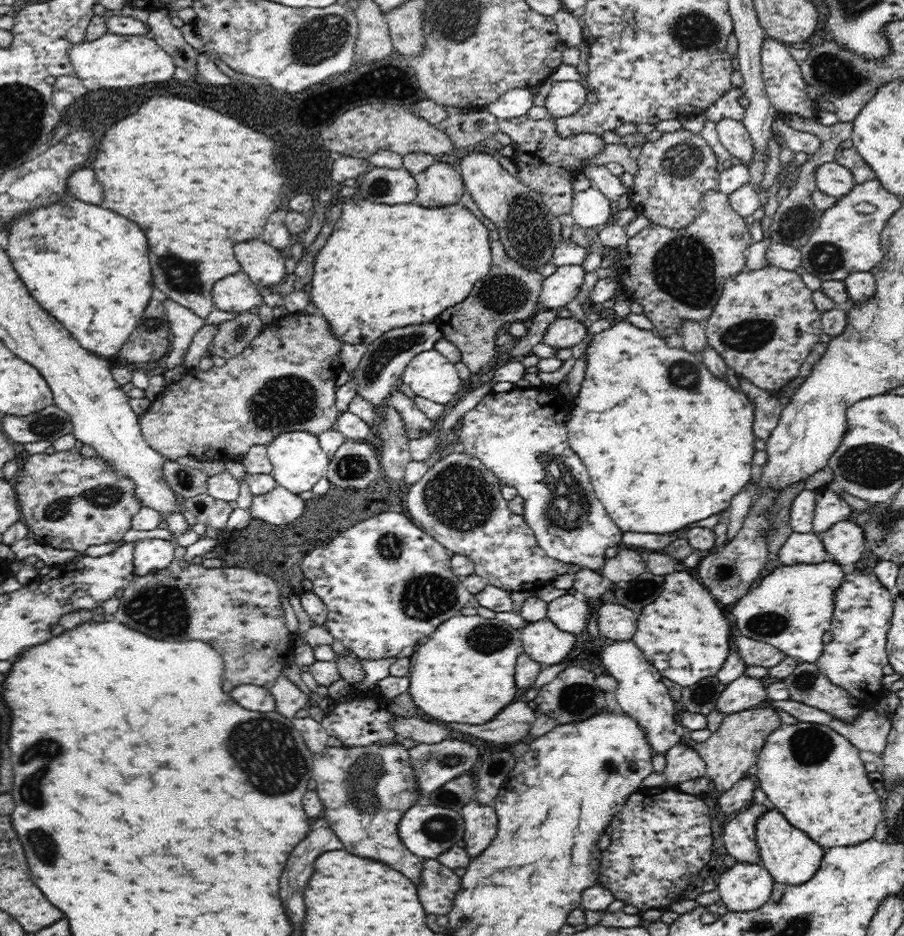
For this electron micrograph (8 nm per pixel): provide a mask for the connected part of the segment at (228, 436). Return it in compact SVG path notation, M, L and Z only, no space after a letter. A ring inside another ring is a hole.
M305 312L302 314L290 313L284 316L284 318L274 319L270 324L263 327L262 332L251 342L248 348L245 348L237 357L227 359L223 366L214 365L207 370L202 370L199 367L192 368L184 372L181 380L166 384L160 396L151 401L151 405L147 408L147 411L139 418L144 440L154 448L154 450L162 453L168 461L176 461L181 456L193 456L203 461L217 459L218 461L221 460L225 462L228 460L242 461L243 456L252 446L267 446L269 442L272 442L282 433L308 431L312 434L319 435L324 431L330 430L340 415L335 405L335 394L337 392L335 384L336 378L338 378L340 372L343 371L342 365L340 365L340 359L338 359L341 345L340 341L332 335L326 317L319 313L316 313L315 316L307 316Z

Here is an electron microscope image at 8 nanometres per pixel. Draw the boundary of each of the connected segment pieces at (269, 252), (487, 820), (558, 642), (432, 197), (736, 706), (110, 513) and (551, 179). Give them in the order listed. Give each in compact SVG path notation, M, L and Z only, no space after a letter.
M250 240L234 246L241 271L260 288L280 284L286 278L285 255L263 240Z
M476 801L466 803L460 810L464 821L464 836L461 845L466 849L470 862L482 854L496 836L496 811L493 806L482 806Z
M547 618L525 624L521 633L523 652L530 660L542 666L550 666L568 659L576 644L573 634L562 632Z
M436 161L422 174L413 176L417 184L414 202L423 207L459 204L464 196L464 181L457 168L447 161Z
M742 675L719 694L715 708L725 715L755 708L767 697L767 678Z
M72 447L53 454L32 454L12 478L21 517L30 535L42 546L84 553L90 546L122 542L141 504L134 497L136 483L122 477L97 455L83 458Z
M527 114L508 120L499 119L499 130L511 139L511 156L517 172L513 176L530 190L536 191L544 204L557 216L570 215L576 178L582 174L584 162L602 152L605 142L600 135L578 132L570 136L558 134L555 121L532 120Z

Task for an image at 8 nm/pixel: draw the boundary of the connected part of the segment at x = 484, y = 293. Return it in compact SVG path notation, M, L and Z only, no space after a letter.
M494 235L491 237L490 251L490 272L474 285L465 301L444 310L434 320L443 338L460 350L460 360L468 367L472 379L477 379L487 370L487 364L499 349L495 345L497 337L510 322L523 322L538 314L539 294L543 287L544 278L540 272L530 271L508 257L502 243Z

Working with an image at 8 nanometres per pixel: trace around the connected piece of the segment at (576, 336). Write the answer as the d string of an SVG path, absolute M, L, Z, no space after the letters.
M558 317L545 330L541 342L555 348L572 348L586 338L586 328L576 318Z

